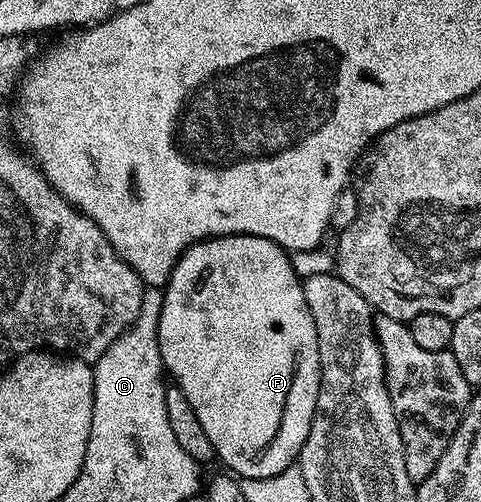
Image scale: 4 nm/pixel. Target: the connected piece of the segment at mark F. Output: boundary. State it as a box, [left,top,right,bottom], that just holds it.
[158,234,320,479]

